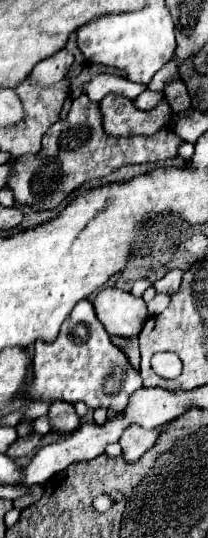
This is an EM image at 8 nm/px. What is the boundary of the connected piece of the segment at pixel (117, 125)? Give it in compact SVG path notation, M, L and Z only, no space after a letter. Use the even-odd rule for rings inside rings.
M107 94L99 102L99 106L105 120L105 130L115 136L151 136L155 134L155 130L159 130L171 120L171 108L165 98L163 106L155 106L153 110L139 110L129 98L119 94Z

